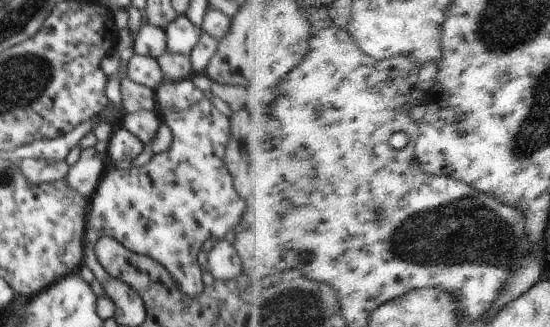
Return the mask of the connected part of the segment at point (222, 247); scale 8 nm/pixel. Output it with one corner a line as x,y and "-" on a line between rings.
230,237
216,241
207,254
207,268
215,279
233,279
241,274
241,260

